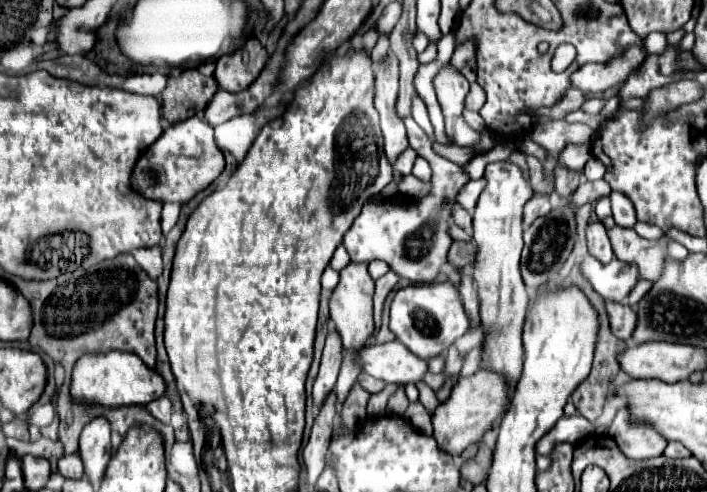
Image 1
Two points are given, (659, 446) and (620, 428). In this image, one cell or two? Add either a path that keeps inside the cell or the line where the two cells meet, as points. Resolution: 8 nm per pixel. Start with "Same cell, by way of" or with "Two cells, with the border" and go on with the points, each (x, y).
Same cell, by way of (621, 430)

